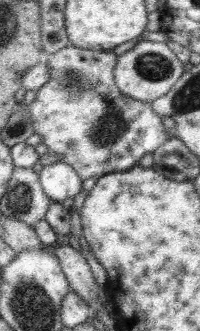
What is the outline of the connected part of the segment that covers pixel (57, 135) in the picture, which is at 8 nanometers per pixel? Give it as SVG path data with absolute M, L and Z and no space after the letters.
M68 45L60 49L60 51L45 53L44 62L47 62L47 69L49 69L49 78L47 82L36 90L36 98L34 101L27 105L27 111L29 111L29 121L33 133L38 133L41 137L41 143L44 143L48 147L50 153L58 153L60 162L64 162L68 165L72 165L72 168L76 171L76 174L84 181L90 178L100 178L107 174L115 172L122 172L130 170L139 164L143 155L146 153L153 153L157 150L166 140L166 132L164 132L164 126L162 124L162 118L154 113L151 102L138 102L127 95L124 95L119 87L116 85L113 71L117 62L117 56L112 50L100 50L76 47L74 45Z

